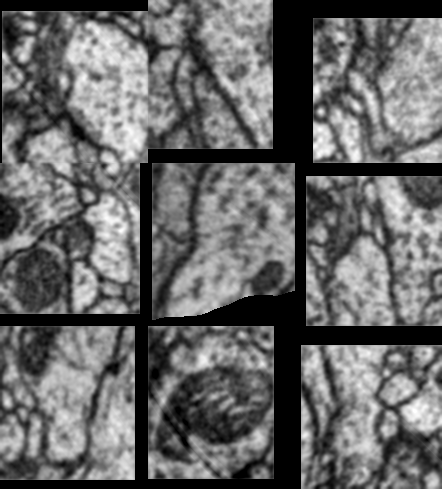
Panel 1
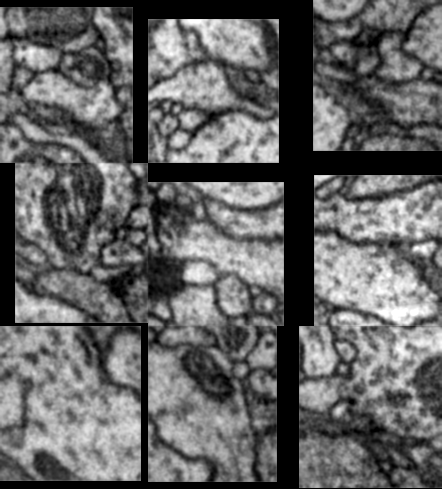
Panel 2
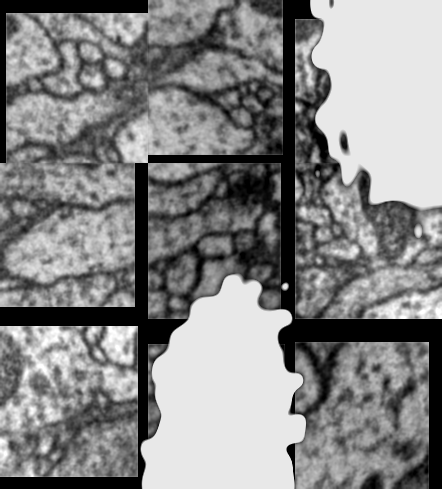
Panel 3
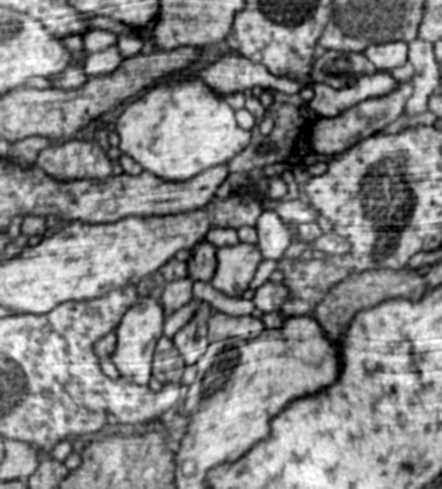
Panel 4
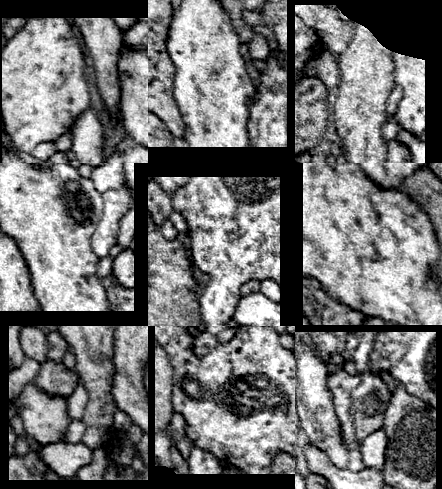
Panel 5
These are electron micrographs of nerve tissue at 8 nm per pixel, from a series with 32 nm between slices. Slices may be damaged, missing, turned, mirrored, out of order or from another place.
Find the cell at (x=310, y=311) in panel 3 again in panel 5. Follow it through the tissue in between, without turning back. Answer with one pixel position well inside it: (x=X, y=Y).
(x=246, y=401)

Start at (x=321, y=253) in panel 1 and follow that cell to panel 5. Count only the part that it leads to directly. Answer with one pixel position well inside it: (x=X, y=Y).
(x=259, y=48)

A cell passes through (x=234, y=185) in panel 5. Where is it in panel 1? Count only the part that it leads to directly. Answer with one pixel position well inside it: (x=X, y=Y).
(x=433, y=198)

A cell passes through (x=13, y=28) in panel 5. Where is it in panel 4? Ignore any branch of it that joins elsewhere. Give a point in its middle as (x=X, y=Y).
(x=131, y=168)

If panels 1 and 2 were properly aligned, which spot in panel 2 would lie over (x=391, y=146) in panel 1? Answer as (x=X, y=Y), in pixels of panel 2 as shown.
(x=264, y=429)

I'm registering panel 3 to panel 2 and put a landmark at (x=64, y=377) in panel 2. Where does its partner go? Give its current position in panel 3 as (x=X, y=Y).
(x=358, y=396)

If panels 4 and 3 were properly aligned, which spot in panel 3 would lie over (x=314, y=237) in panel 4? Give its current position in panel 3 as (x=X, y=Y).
(x=324, y=240)

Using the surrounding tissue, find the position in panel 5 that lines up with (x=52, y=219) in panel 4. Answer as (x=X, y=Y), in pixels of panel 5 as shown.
(x=260, y=66)

